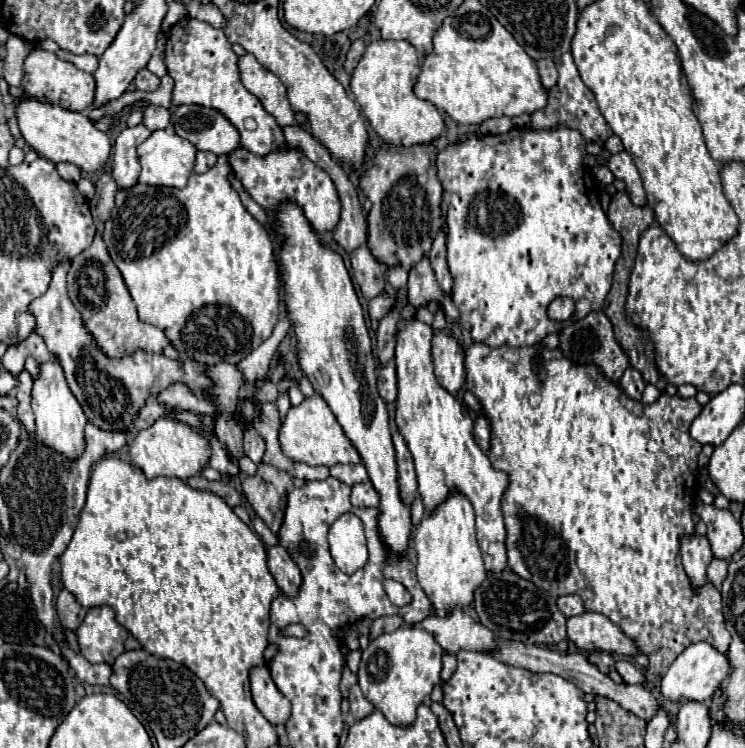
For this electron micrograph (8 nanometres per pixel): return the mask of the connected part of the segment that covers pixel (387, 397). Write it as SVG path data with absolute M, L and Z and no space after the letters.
M388 361L378 373L378 393L384 401L396 401L396 365Z

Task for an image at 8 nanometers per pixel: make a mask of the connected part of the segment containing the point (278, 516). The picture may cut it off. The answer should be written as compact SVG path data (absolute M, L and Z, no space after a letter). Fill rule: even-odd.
M262 463L258 473L254 477L246 477L242 487L256 515L260 515L268 529L278 535L284 521L286 495L294 487L292 477L272 465Z

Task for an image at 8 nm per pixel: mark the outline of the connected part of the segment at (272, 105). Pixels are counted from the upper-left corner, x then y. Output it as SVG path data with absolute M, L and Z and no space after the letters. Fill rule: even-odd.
M252 53L238 57L238 67L240 67L240 81L244 83L244 87L260 99L264 109L276 117L280 127L298 125L294 121L294 111L286 97L286 87L274 73L264 69Z

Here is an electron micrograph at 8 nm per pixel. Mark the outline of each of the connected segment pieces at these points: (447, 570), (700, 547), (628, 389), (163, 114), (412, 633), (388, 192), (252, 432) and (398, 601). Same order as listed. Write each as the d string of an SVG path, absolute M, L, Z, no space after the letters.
M452 493L432 515L422 519L414 535L414 549L418 555L418 583L438 617L446 617L454 607L468 607L474 601L474 591L486 579L486 569L476 541L474 509L464 495Z
M684 535L680 539L680 555L682 555L682 563L684 569L688 573L688 577L692 579L692 583L696 587L704 585L706 581L706 567L712 561L712 551L708 545L708 539L704 535Z
M628 367L628 369L624 371L622 379L620 379L620 387L622 387L622 391L624 391L630 399L640 401L640 397L642 397L642 391L644 391L646 383L644 383L642 375L640 375L634 367Z
M148 105L144 109L144 121L142 121L150 131L156 129L166 129L170 127L170 111L158 105Z
M400 627L394 633L380 635L370 641L362 651L362 661L358 667L358 685L364 697L384 713L384 717L396 727L408 727L416 719L416 709L430 695L432 687L440 681L442 671L442 649L436 639L416 627Z
M412 145L412 147L382 147L372 161L372 167L360 179L360 187L372 201L368 213L368 249L386 267L402 265L412 269L428 251L434 235L442 229L442 185L436 175L436 147L434 145Z
M246 429L244 431L244 453L254 463L260 463L262 461L262 455L264 455L264 449L266 449L266 443L260 437L260 433L256 429Z
M384 581L384 589L386 589L386 593L394 605L402 607L402 605L408 605L408 601L412 601L410 593L396 581Z

